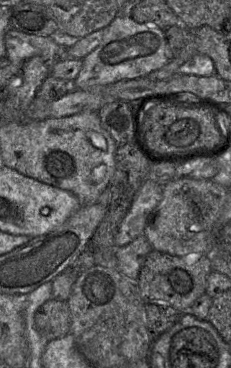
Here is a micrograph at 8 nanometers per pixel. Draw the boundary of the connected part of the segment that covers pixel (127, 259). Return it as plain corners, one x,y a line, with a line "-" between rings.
138,236
129,244
116,248
117,269
127,278
137,281
144,260
152,250
146,236

